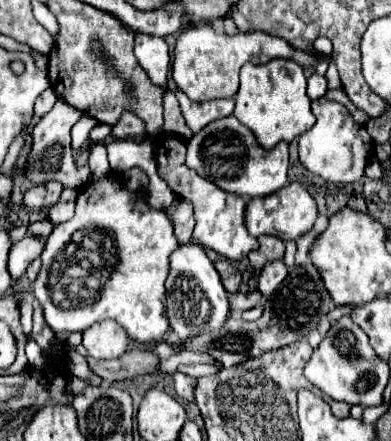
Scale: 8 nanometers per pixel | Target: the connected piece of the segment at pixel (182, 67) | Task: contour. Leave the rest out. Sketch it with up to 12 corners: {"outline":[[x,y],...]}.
{"outline":[[189,26],[173,80],[191,100],[233,98],[243,64],[289,58],[315,74],[317,56],[265,32]]}

